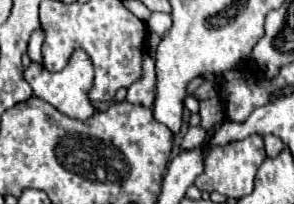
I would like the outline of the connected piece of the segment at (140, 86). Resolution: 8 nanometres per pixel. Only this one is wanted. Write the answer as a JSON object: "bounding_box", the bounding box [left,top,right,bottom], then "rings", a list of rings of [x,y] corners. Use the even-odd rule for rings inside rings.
{"bounding_box":[127,29,159,107],"rings":[[[149,29],[149,37],[147,37],[147,53],[145,53],[145,75],[141,81],[133,83],[127,89],[127,101],[133,105],[141,105],[141,107],[153,107],[153,97],[155,97],[155,63],[153,63],[153,47],[159,43],[159,37]]]}

